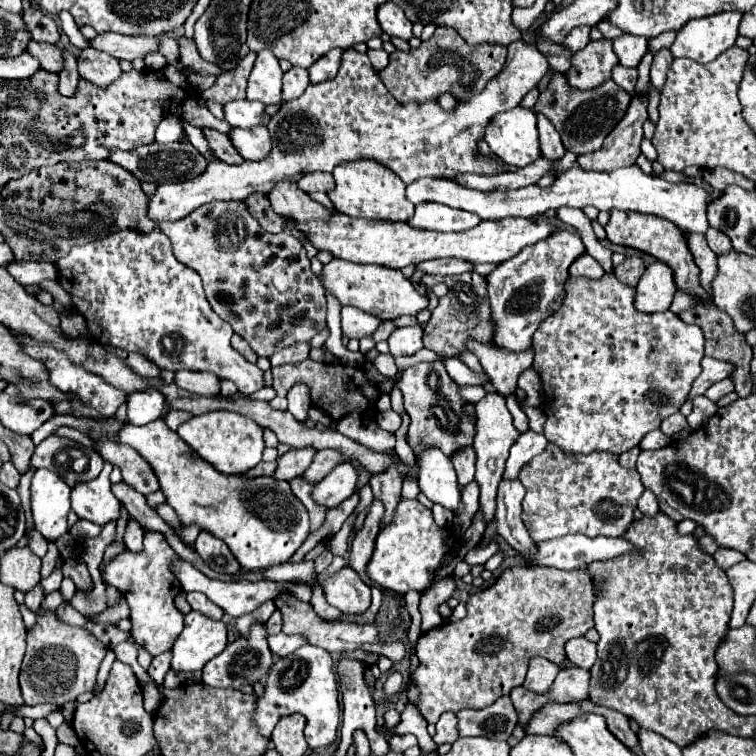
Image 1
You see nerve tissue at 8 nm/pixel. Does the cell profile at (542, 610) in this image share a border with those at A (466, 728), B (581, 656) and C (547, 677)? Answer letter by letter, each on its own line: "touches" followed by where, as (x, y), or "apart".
A: touches (483, 707)
B: touches (575, 637)
C: touches (533, 657)

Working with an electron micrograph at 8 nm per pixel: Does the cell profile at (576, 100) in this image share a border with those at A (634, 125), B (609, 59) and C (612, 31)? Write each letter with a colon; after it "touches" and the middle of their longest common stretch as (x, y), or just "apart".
A: touches (609, 131)
B: touches (583, 89)
C: apart

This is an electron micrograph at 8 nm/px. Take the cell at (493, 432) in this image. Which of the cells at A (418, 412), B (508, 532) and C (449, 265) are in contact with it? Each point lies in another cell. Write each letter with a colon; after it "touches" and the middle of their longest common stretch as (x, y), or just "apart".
A: touches (475, 430)
B: touches (495, 498)
C: apart

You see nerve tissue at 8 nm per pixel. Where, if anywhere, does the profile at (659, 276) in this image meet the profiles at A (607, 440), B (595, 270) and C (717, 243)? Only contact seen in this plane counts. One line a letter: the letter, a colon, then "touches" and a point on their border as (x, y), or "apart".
A: touches (641, 311)
B: apart
C: apart

